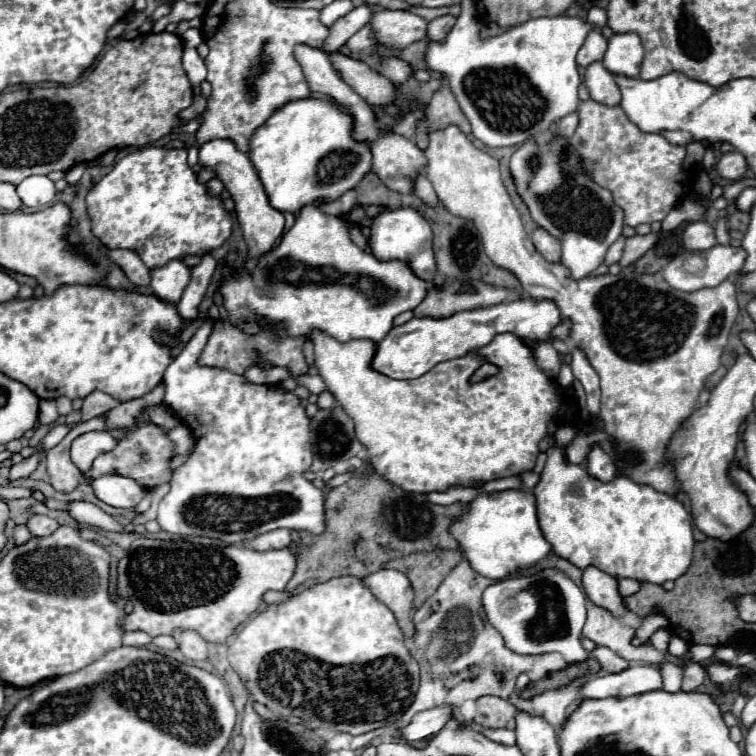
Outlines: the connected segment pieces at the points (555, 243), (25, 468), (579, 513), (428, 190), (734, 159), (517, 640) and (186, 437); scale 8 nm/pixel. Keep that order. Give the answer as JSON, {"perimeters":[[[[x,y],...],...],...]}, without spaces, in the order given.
{"perimeters":[[[[535,228],[531,234],[531,240],[543,258],[547,258],[549,262],[561,260],[561,242],[553,238],[549,232],[545,232],[543,228]]],[[[35,454],[31,458],[25,458],[21,464],[13,464],[13,468],[9,470],[9,480],[19,480],[19,478],[27,478],[39,464],[41,454]]],[[[551,436],[549,450],[547,450],[547,462],[541,472],[541,478],[537,486],[533,488],[533,494],[537,498],[537,518],[539,526],[543,530],[543,536],[553,546],[553,552],[571,564],[579,568],[597,566],[599,570],[611,574],[613,578],[633,578],[637,582],[653,582],[663,584],[667,580],[677,580],[691,564],[693,556],[693,532],[689,514],[685,512],[683,504],[667,496],[663,492],[657,492],[651,486],[631,482],[625,476],[617,476],[611,482],[595,480],[587,474],[583,464],[571,464],[567,462],[565,448],[555,446],[555,440]]],[[[419,176],[417,178],[417,182],[415,182],[415,196],[419,196],[425,204],[429,204],[433,208],[439,204],[439,198],[437,198],[435,190],[433,190],[431,182],[425,176]]],[[[739,152],[723,154],[717,162],[717,172],[725,180],[739,180],[745,170],[747,170],[747,162],[745,162],[743,154],[739,154]]],[[[537,570],[499,580],[483,592],[483,608],[505,638],[505,646],[517,654],[559,652],[569,664],[589,658],[581,646],[581,628],[587,616],[585,596],[559,570]]],[[[179,424],[177,428],[169,430],[167,432],[171,436],[171,440],[175,442],[175,448],[177,448],[177,454],[185,454],[193,444],[195,444],[195,438],[193,438],[193,432],[189,426],[185,424]]]]}

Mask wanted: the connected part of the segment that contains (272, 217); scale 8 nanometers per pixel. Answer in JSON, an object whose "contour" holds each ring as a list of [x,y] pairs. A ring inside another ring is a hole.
{"contour":[[[211,140],[203,146],[199,146],[199,164],[205,166],[207,170],[213,170],[217,178],[225,184],[229,190],[233,202],[235,202],[235,214],[243,232],[243,238],[249,246],[249,260],[245,264],[247,270],[251,270],[257,264],[257,258],[265,252],[269,252],[275,244],[275,240],[283,232],[283,214],[277,212],[275,208],[269,206],[267,194],[263,190],[263,184],[245,152],[239,152],[231,140]]]}

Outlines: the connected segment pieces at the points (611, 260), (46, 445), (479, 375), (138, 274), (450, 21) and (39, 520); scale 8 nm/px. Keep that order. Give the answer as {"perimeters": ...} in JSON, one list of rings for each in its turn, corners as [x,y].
{"perimeters":[[[[619,236],[617,242],[607,250],[607,256],[605,256],[605,264],[607,264],[607,266],[619,262],[619,258],[621,258],[621,254],[623,254],[623,246],[625,246],[625,236]]],[[[61,424],[53,426],[53,428],[45,434],[45,438],[41,440],[41,448],[43,448],[43,450],[51,450],[53,446],[57,446],[57,444],[65,438],[67,432],[69,432],[69,428],[67,428],[65,424],[63,424],[63,426],[61,426]]],[[[485,362],[485,364],[481,364],[475,372],[473,372],[473,376],[471,376],[471,382],[479,382],[479,380],[485,380],[485,378],[489,378],[489,376],[493,376],[493,374],[497,374],[499,372],[499,368],[495,366],[495,364],[489,364],[489,362]]],[[[111,250],[109,254],[121,266],[125,276],[133,284],[137,284],[137,286],[147,286],[149,284],[149,280],[151,280],[149,268],[143,264],[143,260],[133,250]]],[[[451,14],[439,16],[427,24],[427,36],[431,40],[443,40],[453,24],[455,24],[455,16],[451,16]]],[[[31,516],[29,522],[27,522],[27,528],[29,528],[29,532],[33,536],[39,538],[39,536],[53,534],[59,528],[59,524],[53,518],[49,518],[49,516]]]]}

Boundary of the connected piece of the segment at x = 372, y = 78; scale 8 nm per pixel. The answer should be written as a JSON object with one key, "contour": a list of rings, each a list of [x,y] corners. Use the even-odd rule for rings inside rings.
{"contour":[[[331,54],[329,60],[333,62],[335,70],[341,72],[341,78],[367,102],[373,102],[371,106],[381,108],[387,104],[393,104],[397,94],[399,94],[399,86],[395,86],[389,78],[385,78],[381,72],[373,70],[369,64],[355,60],[355,58],[347,58],[341,54]]]}

